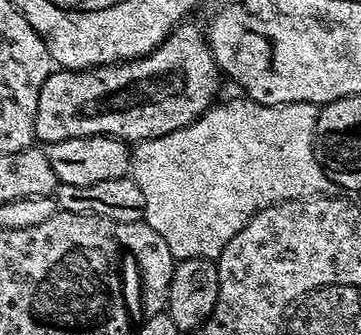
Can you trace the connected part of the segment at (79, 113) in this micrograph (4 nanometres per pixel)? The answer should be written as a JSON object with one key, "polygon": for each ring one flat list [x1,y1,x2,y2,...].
{"polygon":[[185,20,168,33,158,48,143,54,141,58,131,58,129,62,112,62,109,66,93,66,90,70,53,69,52,75,42,84,42,92,38,92,36,137,41,143,47,144,107,134,110,138,135,144,166,136,178,128,186,128,191,122,197,122,209,110,217,101,220,81,220,67,212,58,205,31,201,27,199,30,192,20]]}

